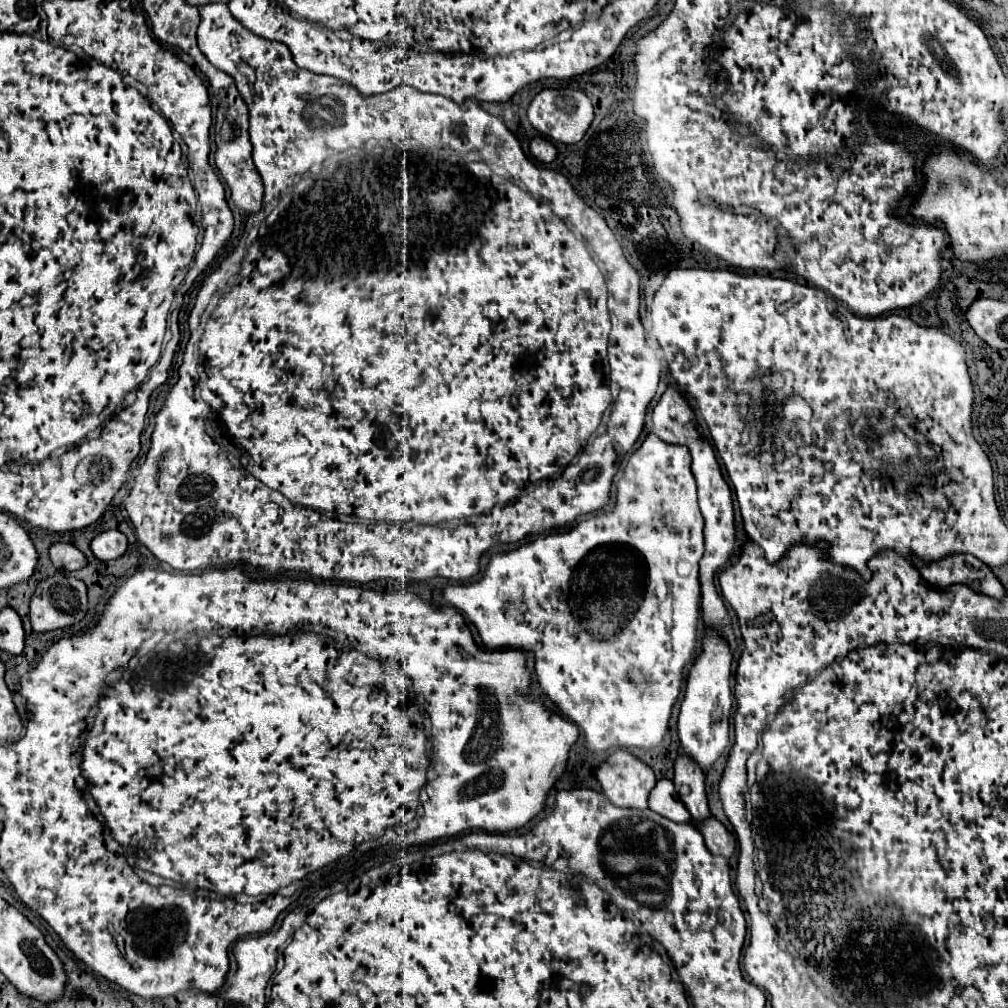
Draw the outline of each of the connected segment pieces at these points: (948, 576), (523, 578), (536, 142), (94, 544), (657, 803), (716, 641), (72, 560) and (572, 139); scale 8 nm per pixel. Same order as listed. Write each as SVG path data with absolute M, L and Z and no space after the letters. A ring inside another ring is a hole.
M954 554L950 558L942 558L942 562L930 562L930 566L920 566L918 570L932 586L938 588L962 582L968 584L972 590L998 600L1006 596L1006 590L994 576L994 572L972 554Z
M648 434L642 446L630 456L628 466L618 480L618 498L616 508L608 514L598 514L588 520L582 520L570 532L544 534L534 542L510 550L504 554L494 554L482 576L482 580L466 586L448 586L444 590L446 604L454 606L466 614L480 632L482 642L488 648L522 648L534 654L536 658L536 676L540 690L560 708L560 712L570 718L582 732L586 748L592 752L602 752L608 748L654 748L662 742L668 730L668 718L672 706L680 694L682 668L692 660L696 648L696 624L698 624L698 600L700 600L700 582L698 582L698 562L704 554L704 518L696 502L696 482L690 470L690 452L686 446L674 446L662 442L656 434Z
M536 136L530 140L530 152L542 164L550 164L556 158L556 146L542 136Z
M108 530L108 532L100 532L92 542L90 542L90 550L92 554L102 560L102 562L108 562L108 560L116 560L120 558L128 548L128 540L122 532L118 530Z
M662 778L656 782L648 798L648 808L674 822L690 822L690 812L686 810L686 806L682 806L682 800L674 790L672 780Z
M704 630L702 636L702 652L696 656L688 680L686 692L682 700L682 710L678 718L678 736L680 746L686 754L690 754L704 770L708 770L728 746L728 716L732 708L732 692L730 692L730 664L732 650L714 634L714 630Z
M58 542L58 544L50 546L50 560L62 572L74 572L74 570L80 570L86 566L84 554L66 542Z
M548 88L542 90L530 104L528 108L528 118L532 126L550 138L552 142L564 142L564 144L576 144L582 140L586 130L590 128L594 120L594 108L590 98L580 92L580 90L570 90L570 88Z

